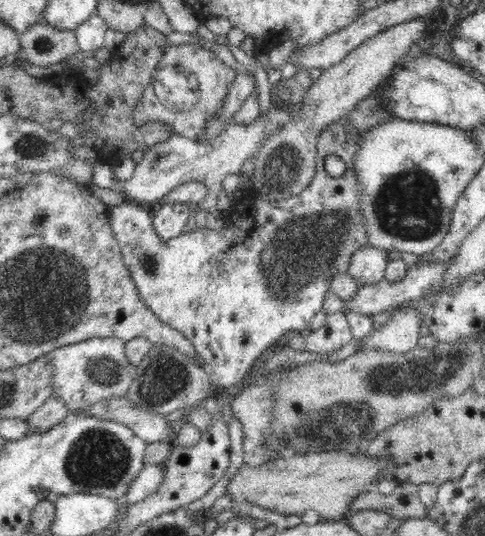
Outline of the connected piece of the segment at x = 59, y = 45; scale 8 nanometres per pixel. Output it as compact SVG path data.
M41 20L32 25L27 32L20 35L21 47L18 54L25 54L24 61L21 59L18 62L28 63L34 66L50 66L56 62L61 62L64 58L73 56L79 51L77 44L77 36L74 30L58 30L54 26L50 26Z

